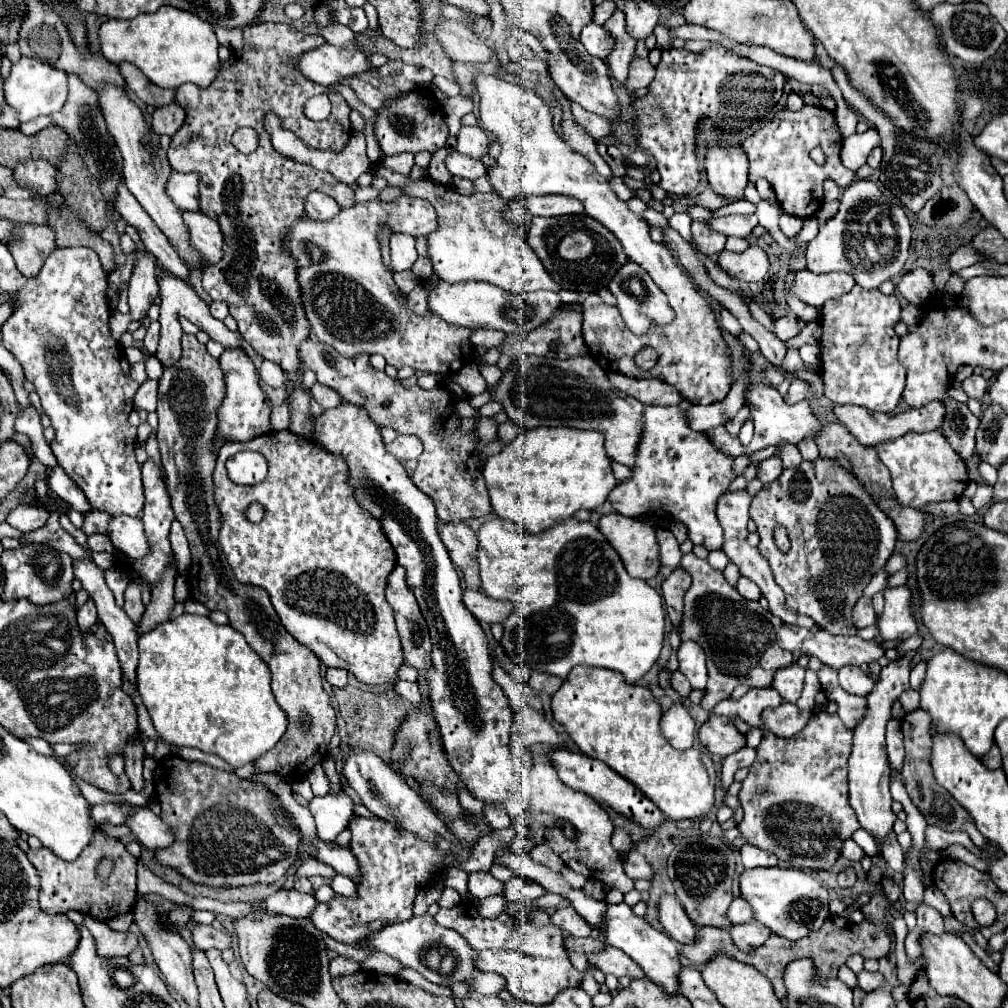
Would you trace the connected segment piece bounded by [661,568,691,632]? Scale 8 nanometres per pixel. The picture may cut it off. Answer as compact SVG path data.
M675 568L673 574L663 582L661 594L667 606L667 616L675 624L677 632L681 632L683 622L683 596L691 586L691 576L683 568Z

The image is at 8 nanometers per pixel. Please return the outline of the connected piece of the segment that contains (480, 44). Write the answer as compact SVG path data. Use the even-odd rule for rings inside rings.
M443 20L435 28L435 36L451 60L489 62L493 58L493 50L477 34L453 20Z

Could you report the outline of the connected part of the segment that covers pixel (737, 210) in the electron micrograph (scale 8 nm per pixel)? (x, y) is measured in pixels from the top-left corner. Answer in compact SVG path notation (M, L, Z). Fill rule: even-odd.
M747 200L733 202L733 204L725 206L725 208L721 208L721 212L723 212L723 214L751 214L753 210L755 210L755 206L753 206L751 202L747 202Z

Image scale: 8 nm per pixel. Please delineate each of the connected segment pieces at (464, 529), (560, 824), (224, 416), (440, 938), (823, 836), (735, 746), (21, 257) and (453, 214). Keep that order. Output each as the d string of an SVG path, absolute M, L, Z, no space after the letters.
M439 522L437 528L439 528L443 544L449 550L453 564L463 572L467 588L477 590L481 586L481 580L479 580L475 532L469 526L465 526L463 522L453 522L453 524L441 524Z
M537 752L533 754L533 770L531 770L531 832L535 836L535 842L537 844L547 844L555 854L559 854L565 864L583 874L585 878L591 878L591 880L599 880L603 882L607 888L617 888L621 890L623 894L633 890L633 880L625 874L623 870L623 854L617 852L613 846L611 846L611 832L613 832L613 824L607 816L607 812L601 808L599 802L595 802L591 796L579 792L579 790L573 790L565 784L561 784L561 780L557 780L557 772L555 768L549 764L549 758L545 752Z
M229 348L221 354L219 362L221 362L221 368L225 372L227 394L225 394L225 400L219 408L219 432L217 432L217 436L225 438L225 440L245 442L245 440L251 440L255 436L267 434L271 430L271 422L269 422L271 404L259 386L257 370L255 370L251 356L243 348Z
M423 914L419 918L411 918L399 924L389 924L369 938L371 948L381 950L393 958L397 958L403 966L409 966L423 974L427 980L443 986L451 986L455 982L467 982L475 972L477 952L453 930L439 926L433 922L431 914Z
M819 710L813 720L793 738L779 738L769 730L763 730L763 740L757 748L757 760L749 768L749 776L743 780L739 792L739 802L743 806L745 818L737 826L747 842L773 852L781 866L811 868L811 870L831 870L841 856L843 842L859 828L857 816L849 804L847 788L847 760L851 754L853 732L845 728L837 714L827 714Z
M711 716L699 728L699 742L711 752L721 758L739 752L745 746L745 736L737 730L731 718L727 716Z
M15 224L15 232L19 232L19 238L9 244L9 250L15 258L17 270L23 276L33 278L39 274L43 260L57 248L55 230L49 226Z
M381 164L373 166L371 172L373 176L383 176L393 186L403 186L403 194L407 196L429 200L435 208L439 216L439 228L429 234L429 256L433 262L433 272L441 280L449 284L479 280L509 290L513 294L525 294L535 290L561 290L561 286L555 284L549 272L543 268L541 260L537 260L533 248L529 248L529 242L525 240L525 228L509 224L501 218L501 210L507 200L501 200L493 192L463 196L455 188L447 188L439 182L433 182L431 178L411 182L407 176L389 172Z

